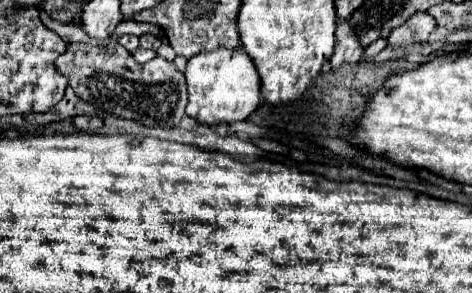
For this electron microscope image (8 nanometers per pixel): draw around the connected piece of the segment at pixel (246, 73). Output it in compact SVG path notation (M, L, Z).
M217 48L211 52L201 52L187 62L185 78L189 86L187 114L201 124L217 122L239 122L245 120L261 102L261 84L253 60L241 50Z

